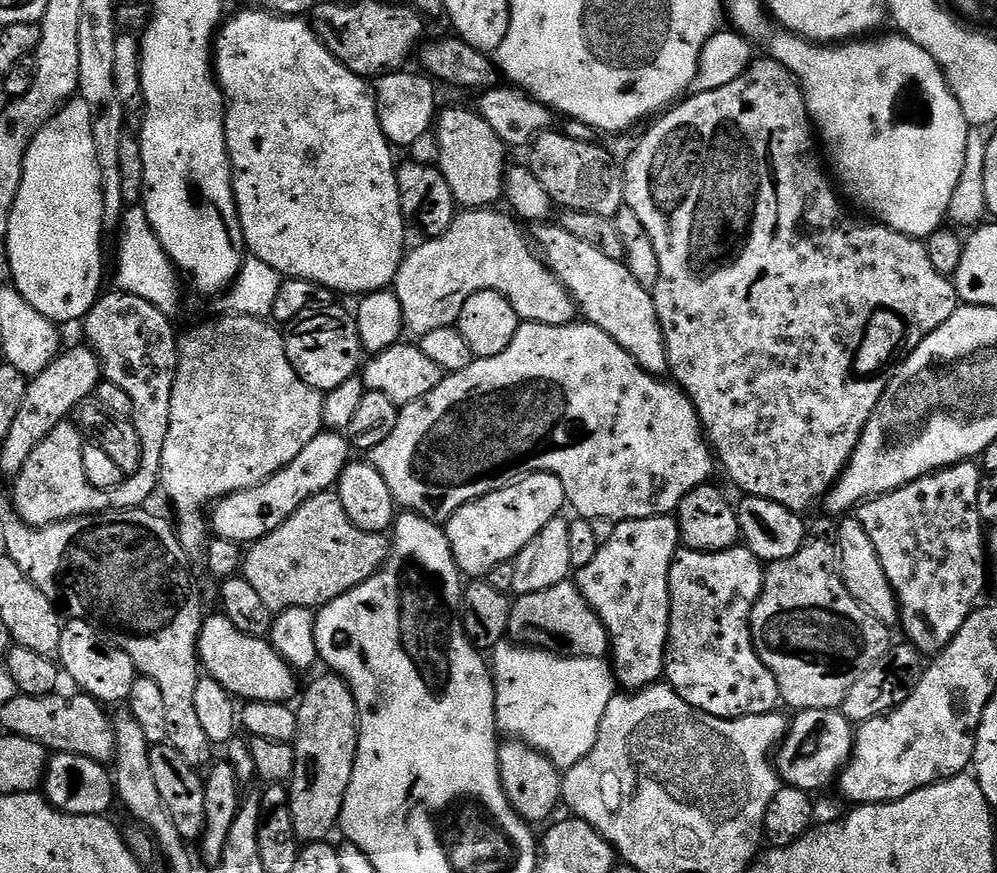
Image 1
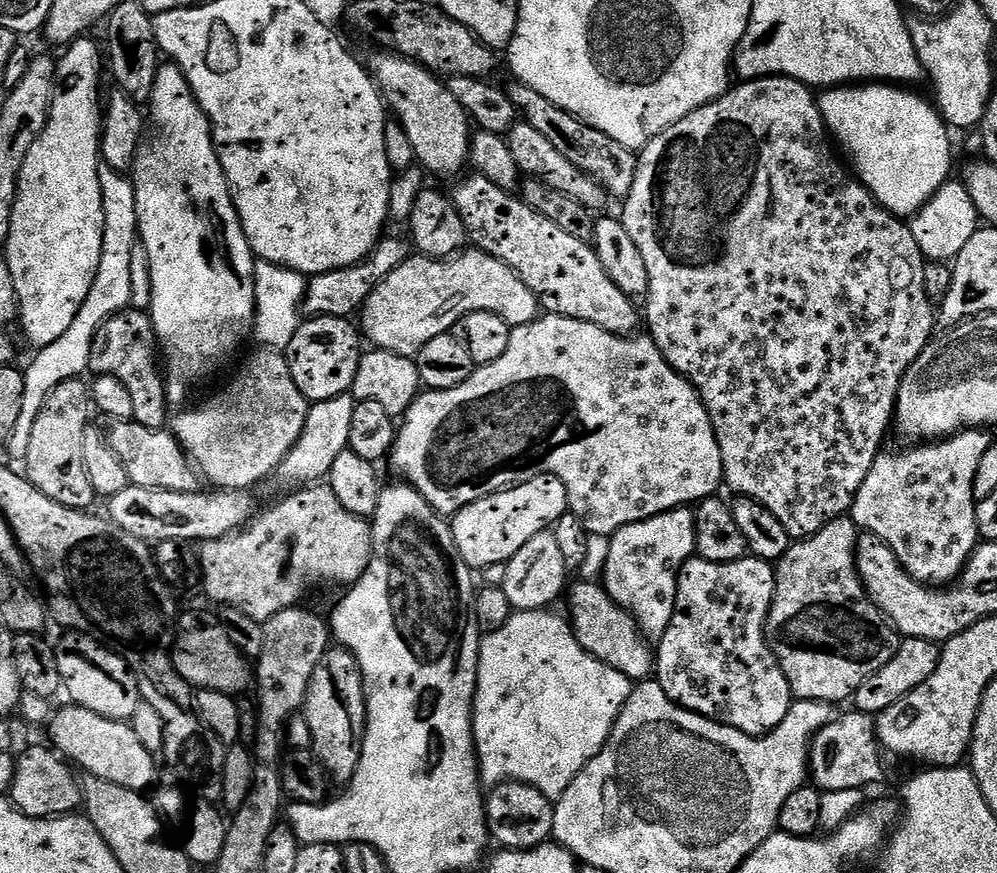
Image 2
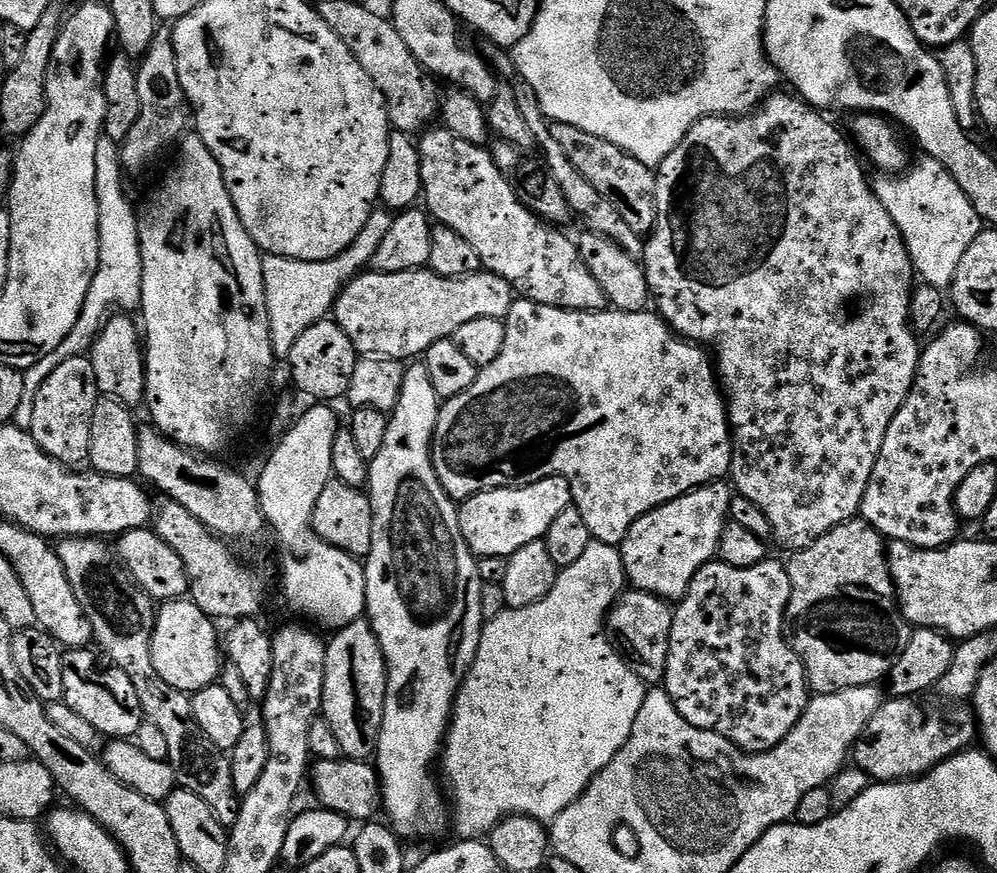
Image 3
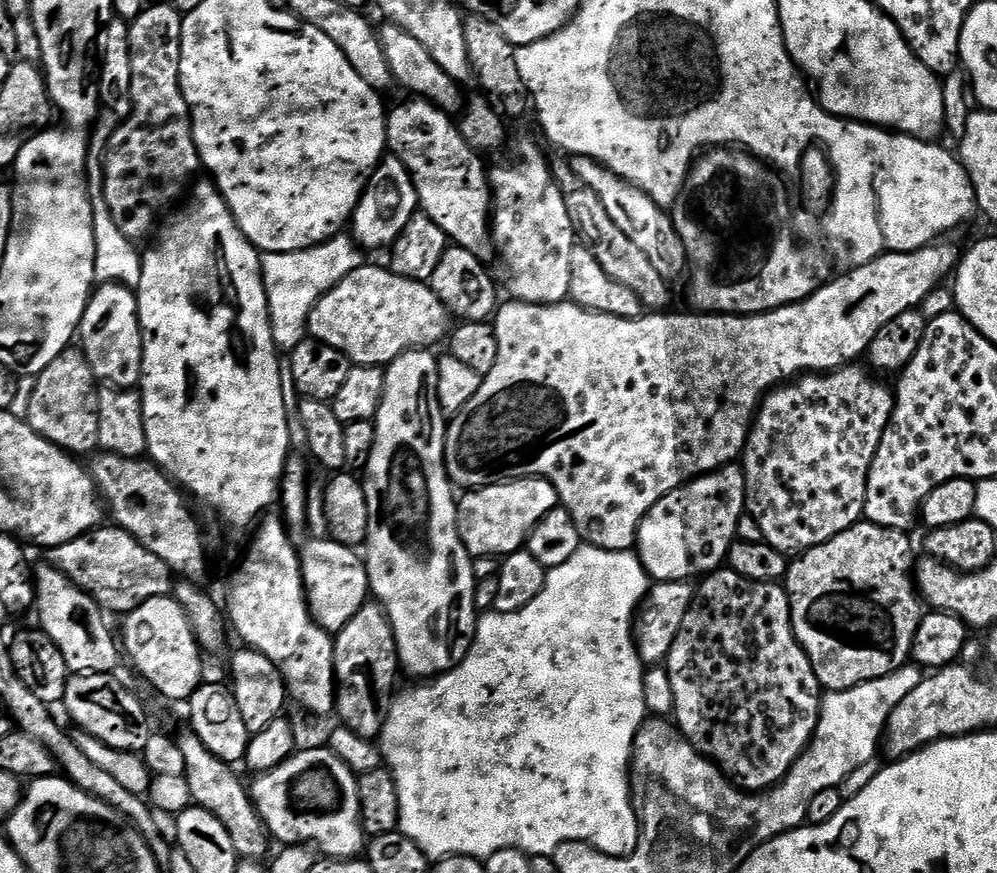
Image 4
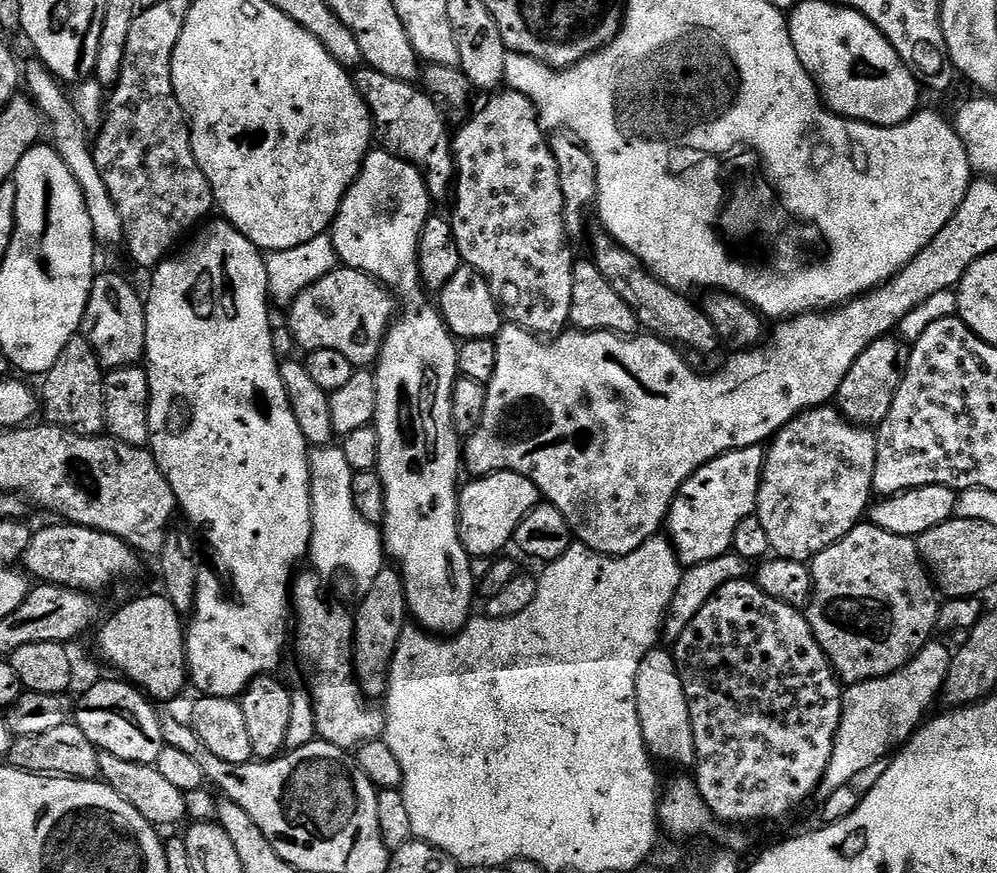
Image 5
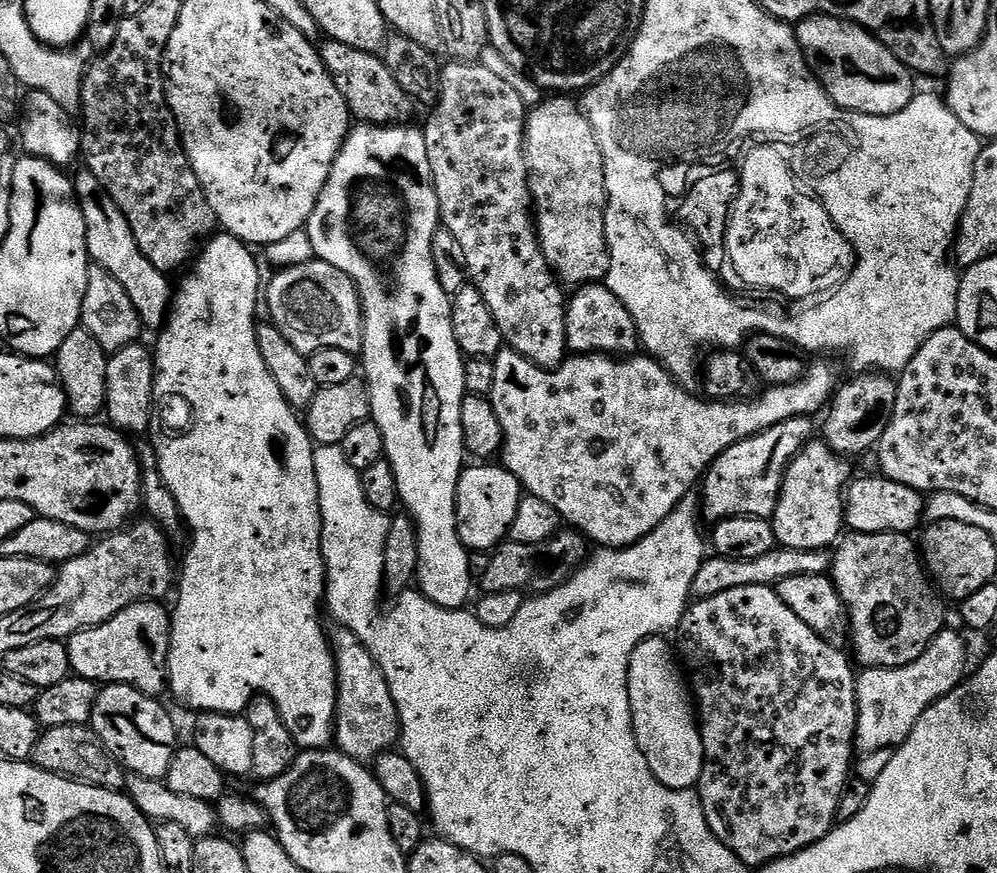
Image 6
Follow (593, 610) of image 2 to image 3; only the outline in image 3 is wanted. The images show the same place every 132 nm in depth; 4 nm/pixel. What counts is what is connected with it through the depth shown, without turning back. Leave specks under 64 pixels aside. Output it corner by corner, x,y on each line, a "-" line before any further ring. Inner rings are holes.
625,590
612,605
606,617
606,632
610,643
621,658
645,685
660,686
664,683
666,658
670,650
670,630
674,608
669,601
649,592

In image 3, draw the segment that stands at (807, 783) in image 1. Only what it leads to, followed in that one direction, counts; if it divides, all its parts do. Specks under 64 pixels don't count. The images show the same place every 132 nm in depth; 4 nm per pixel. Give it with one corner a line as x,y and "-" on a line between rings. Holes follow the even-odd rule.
888,698
866,722
866,730
856,739
851,759
861,768
869,781
881,784
899,784
901,780
915,780
932,772
942,762
965,751
978,736
975,715
951,712
948,708
935,708
928,704
920,708
916,698

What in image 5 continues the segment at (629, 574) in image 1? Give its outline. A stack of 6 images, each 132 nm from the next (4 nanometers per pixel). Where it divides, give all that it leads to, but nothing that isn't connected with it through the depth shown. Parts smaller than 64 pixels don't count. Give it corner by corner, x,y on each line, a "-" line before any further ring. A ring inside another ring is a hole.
760,446
727,452
719,456
717,460
706,462
680,487
680,495
672,501
672,507
668,509
666,535
671,540
672,549
676,552
681,565
691,566
710,562
732,551
734,530
738,530
738,522
742,522
742,518
755,513
765,455
765,449

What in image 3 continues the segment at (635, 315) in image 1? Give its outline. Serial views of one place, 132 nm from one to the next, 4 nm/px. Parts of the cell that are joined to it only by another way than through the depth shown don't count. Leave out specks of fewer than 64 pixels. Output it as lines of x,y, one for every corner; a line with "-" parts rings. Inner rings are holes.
432,126
419,137
418,149
423,207
439,227
454,230
454,234
458,234
458,238
462,238
466,246
478,254
483,271
493,272
502,278
525,300
555,308
569,308
575,312
599,312
605,307
604,292
581,263
577,245
573,241
571,244
560,233
563,231
549,226
520,201
510,182
502,178
487,147
462,142
462,138
454,138
454,134
442,126

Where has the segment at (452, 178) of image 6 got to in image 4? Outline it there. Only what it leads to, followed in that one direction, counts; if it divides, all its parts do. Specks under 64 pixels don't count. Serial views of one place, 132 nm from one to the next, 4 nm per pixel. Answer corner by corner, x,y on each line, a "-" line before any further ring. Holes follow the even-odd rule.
532,140
518,141
512,152
516,155
516,164
508,164
505,168
493,167
490,172
490,235
498,260
500,256
500,268
504,271
503,291
505,288
511,299
521,300
527,304
563,304
569,299
570,254
574,254
578,247
578,237
572,229
562,190
552,176
549,157
544,157
539,146

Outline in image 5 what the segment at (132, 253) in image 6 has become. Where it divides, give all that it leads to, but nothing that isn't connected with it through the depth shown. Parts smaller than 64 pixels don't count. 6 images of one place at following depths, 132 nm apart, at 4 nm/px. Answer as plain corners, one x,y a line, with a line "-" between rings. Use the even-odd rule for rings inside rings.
32,58
29,64
25,63
22,68
22,80
26,85
27,95
40,108
40,113
46,117
47,127
52,128
52,140
50,146
66,162
66,170
74,174
78,182
78,190
82,190
82,198
86,202
86,211
90,214
92,232
97,241
104,244
124,244
124,227
122,216
118,214
118,206
114,206
114,198
110,198
110,190
106,190
106,181
98,170
98,162
94,162
92,144
90,143
89,129
85,128
82,118
78,114
73,97
64,93
65,87
61,81
53,76
39,58

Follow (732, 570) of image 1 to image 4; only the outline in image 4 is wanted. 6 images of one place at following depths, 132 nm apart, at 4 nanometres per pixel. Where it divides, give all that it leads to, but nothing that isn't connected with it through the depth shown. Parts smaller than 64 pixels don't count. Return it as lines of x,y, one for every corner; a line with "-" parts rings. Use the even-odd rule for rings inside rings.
727,566
708,573
699,581
694,602
690,606
690,610
686,610
686,622
682,622
682,630
678,630
678,638
674,638
674,646
670,646
666,667
670,674
670,687
674,690
674,723
676,727
703,756
708,757
713,764
717,764
720,771
737,788
745,792
763,792
773,788
775,784
786,778
786,774
794,766
794,762
798,762
800,755
808,749
808,744
820,721
822,689
814,674
814,666
810,666
810,658
804,653
795,634
792,633
790,597
780,584
750,582
750,578
742,578
742,574
734,574
732,569

